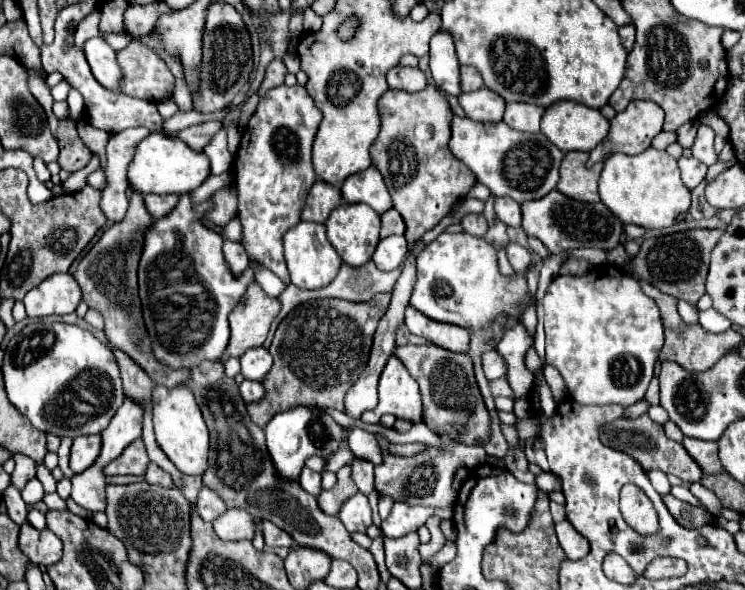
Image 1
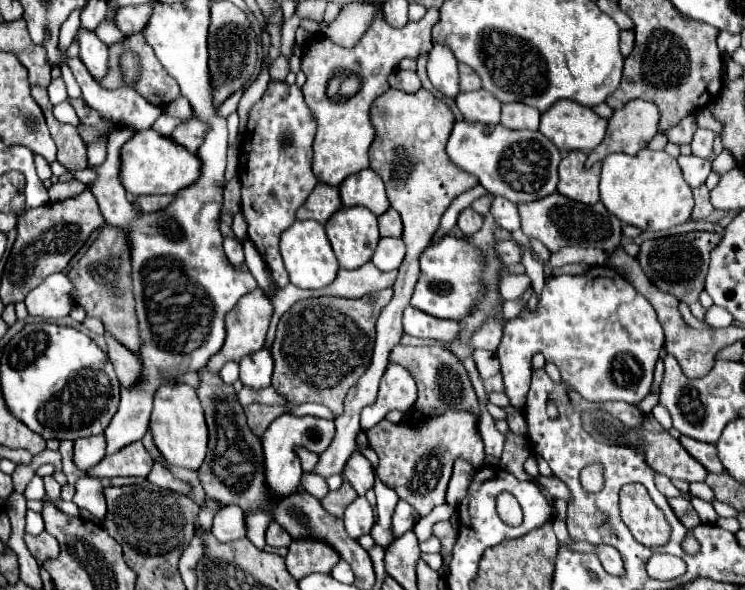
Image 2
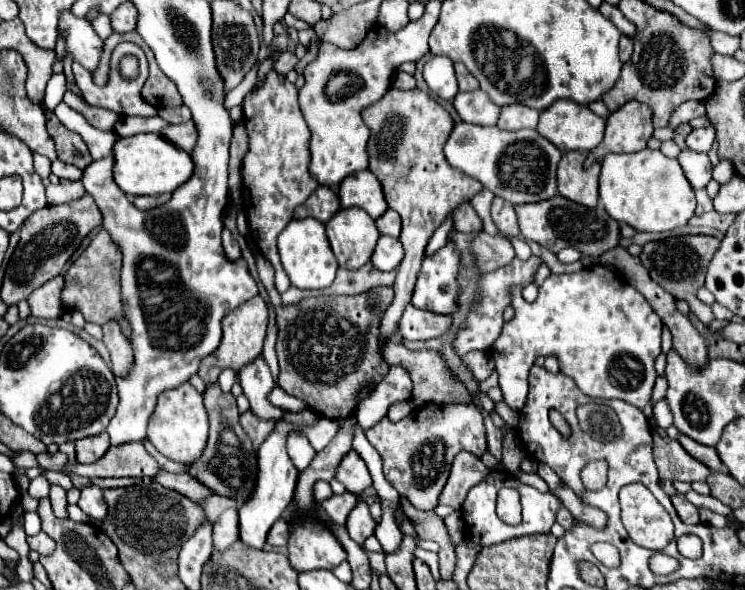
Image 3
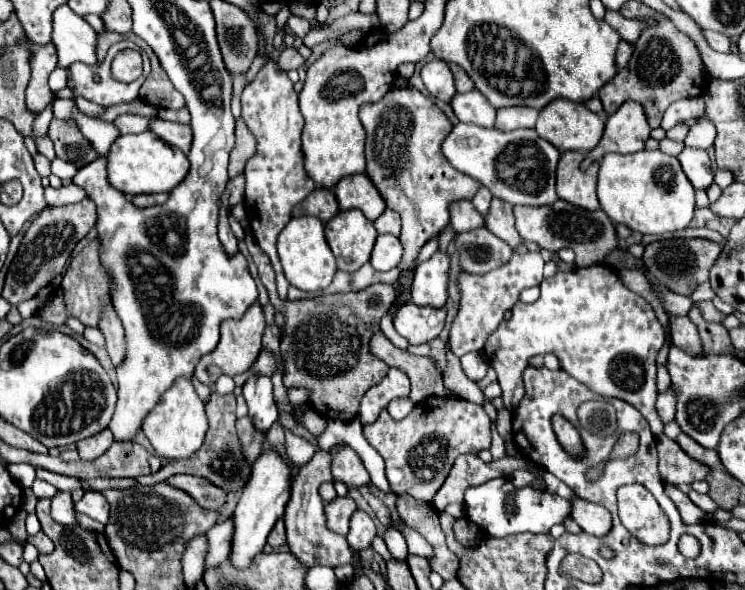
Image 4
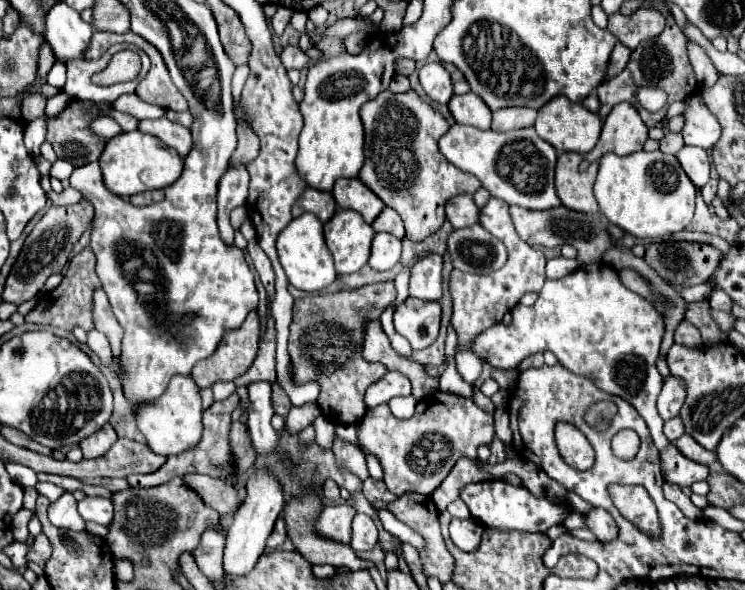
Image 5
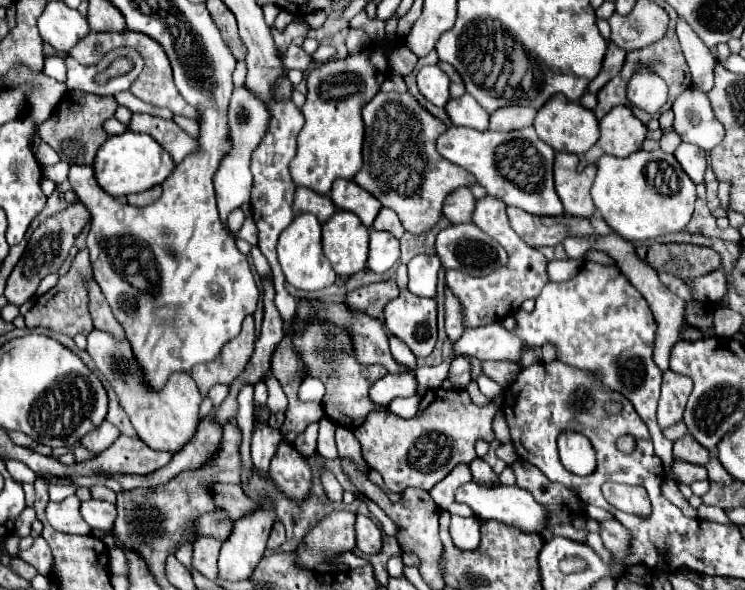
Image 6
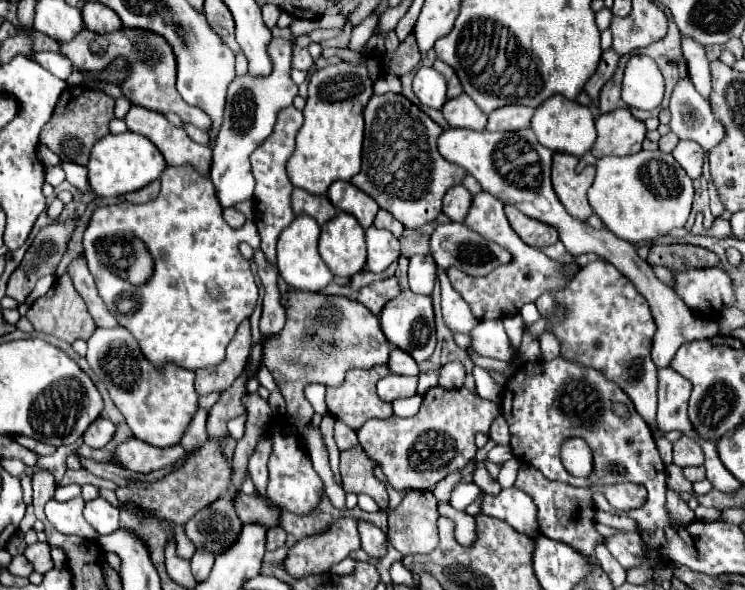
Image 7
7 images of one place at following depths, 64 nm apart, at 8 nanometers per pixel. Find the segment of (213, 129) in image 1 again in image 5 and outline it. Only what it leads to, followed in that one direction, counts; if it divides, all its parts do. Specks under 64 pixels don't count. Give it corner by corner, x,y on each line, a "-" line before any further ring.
168,118
140,120
138,122
138,130
146,132
150,136
156,136
168,148
174,148
180,154
180,158
184,158
192,150
192,146
194,146
190,130
184,128
184,126
180,126
180,124
176,124
176,122
170,122

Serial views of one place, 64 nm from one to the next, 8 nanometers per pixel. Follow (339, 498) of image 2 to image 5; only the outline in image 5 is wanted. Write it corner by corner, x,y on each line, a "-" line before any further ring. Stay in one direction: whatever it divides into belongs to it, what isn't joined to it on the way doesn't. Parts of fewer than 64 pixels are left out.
346,502
324,508
316,522
318,536
332,540
332,542
340,542
340,544
350,544
354,514
356,510

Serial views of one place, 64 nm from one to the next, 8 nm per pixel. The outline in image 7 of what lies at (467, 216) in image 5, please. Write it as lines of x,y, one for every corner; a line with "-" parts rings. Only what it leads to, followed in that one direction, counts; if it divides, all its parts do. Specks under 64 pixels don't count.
452,186
446,196
444,196
444,208
442,212
452,220
452,222
462,222
464,216
470,210
470,202
472,202
472,194
464,188
464,186

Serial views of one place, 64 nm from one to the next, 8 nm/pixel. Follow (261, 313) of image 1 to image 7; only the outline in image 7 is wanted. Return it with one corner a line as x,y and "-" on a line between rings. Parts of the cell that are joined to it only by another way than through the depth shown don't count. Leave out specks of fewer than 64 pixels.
244,320
226,348
226,358
212,368
196,370
196,392
206,396
210,392
224,392
244,370
250,354
250,322

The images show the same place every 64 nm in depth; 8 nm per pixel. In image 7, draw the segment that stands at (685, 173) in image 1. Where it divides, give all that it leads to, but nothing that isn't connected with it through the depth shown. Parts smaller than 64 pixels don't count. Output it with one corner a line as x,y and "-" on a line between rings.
680,140
676,148
672,150
672,156
678,160
678,164
686,170
690,178
698,178
702,174
704,164
704,150
692,140

